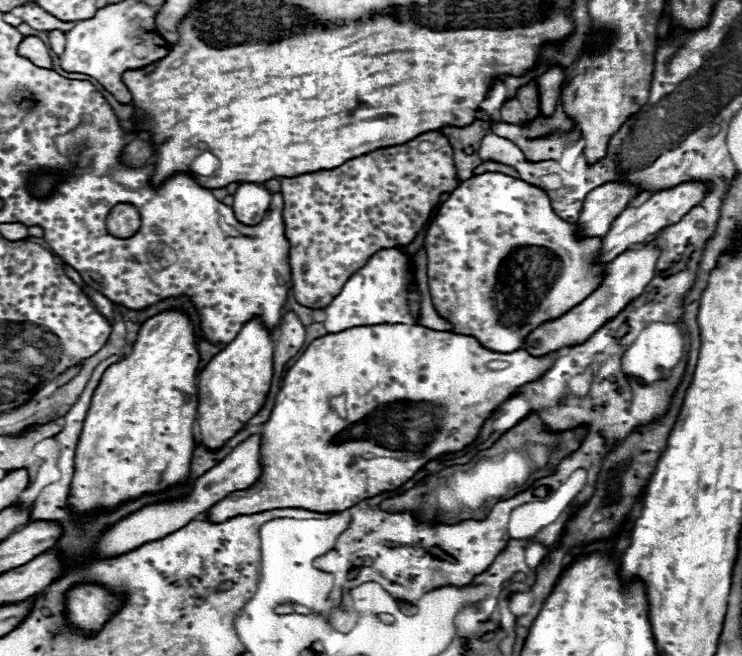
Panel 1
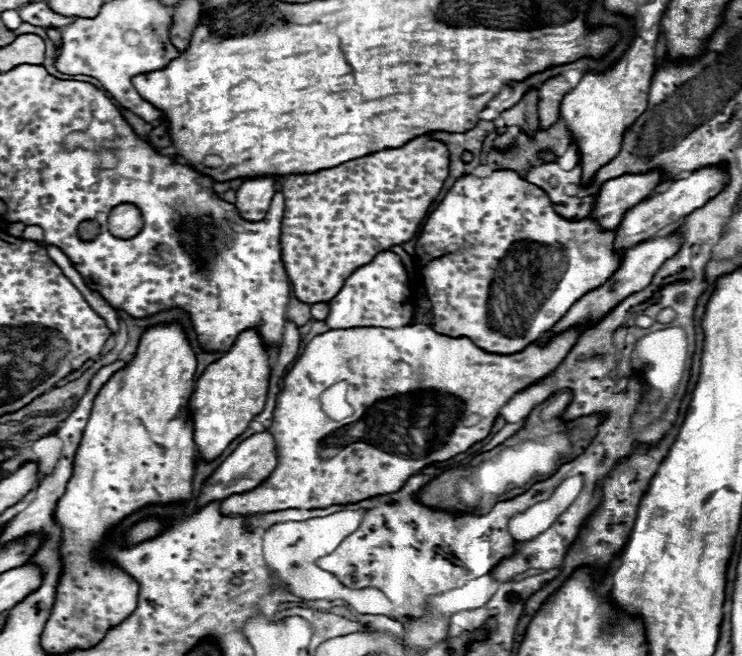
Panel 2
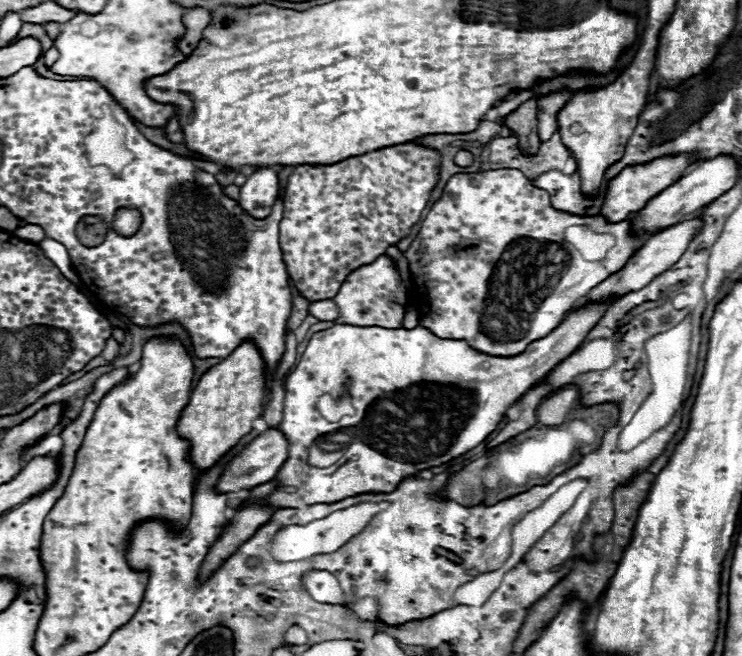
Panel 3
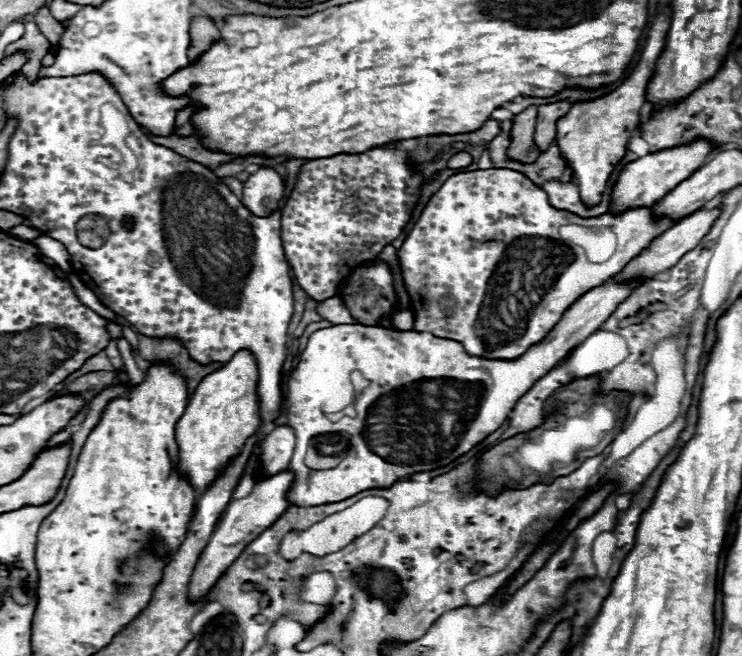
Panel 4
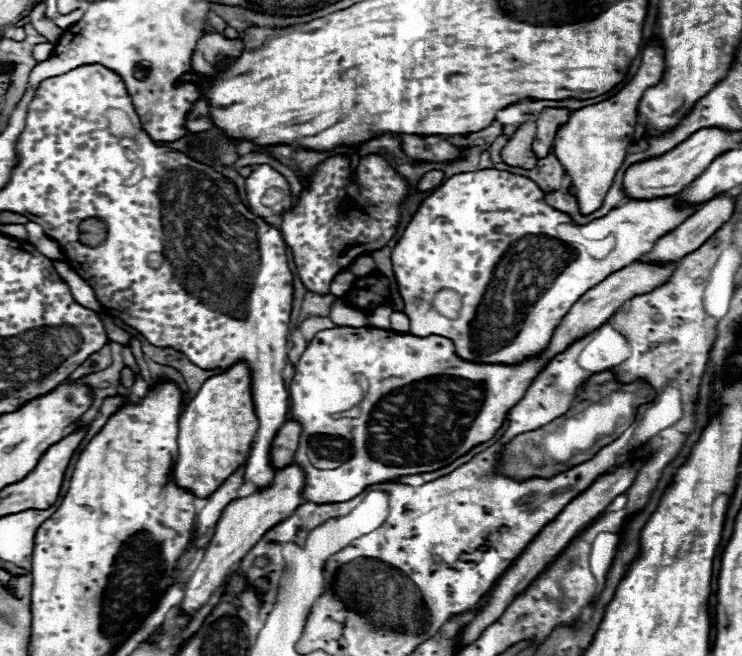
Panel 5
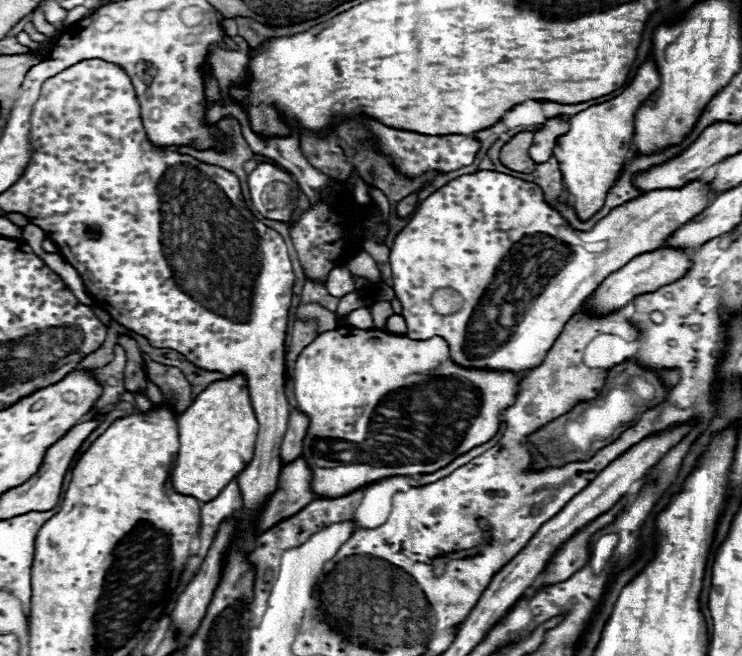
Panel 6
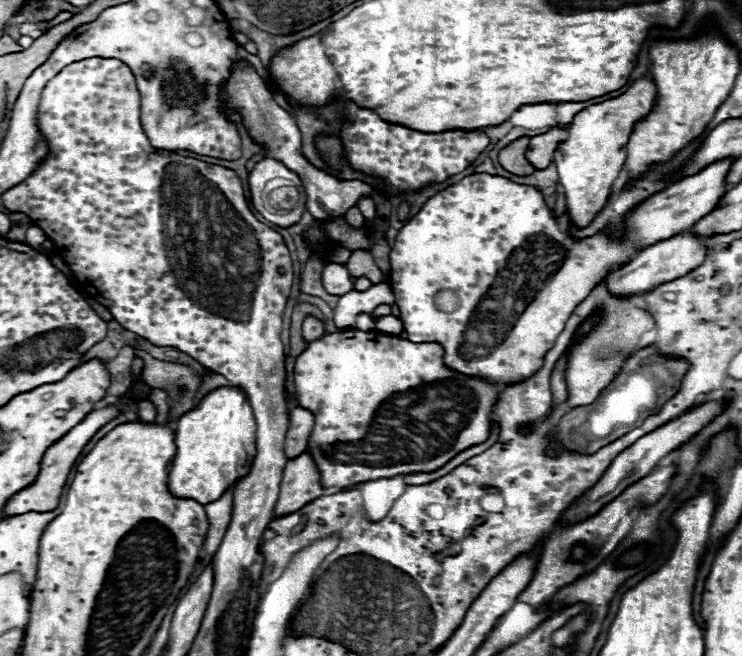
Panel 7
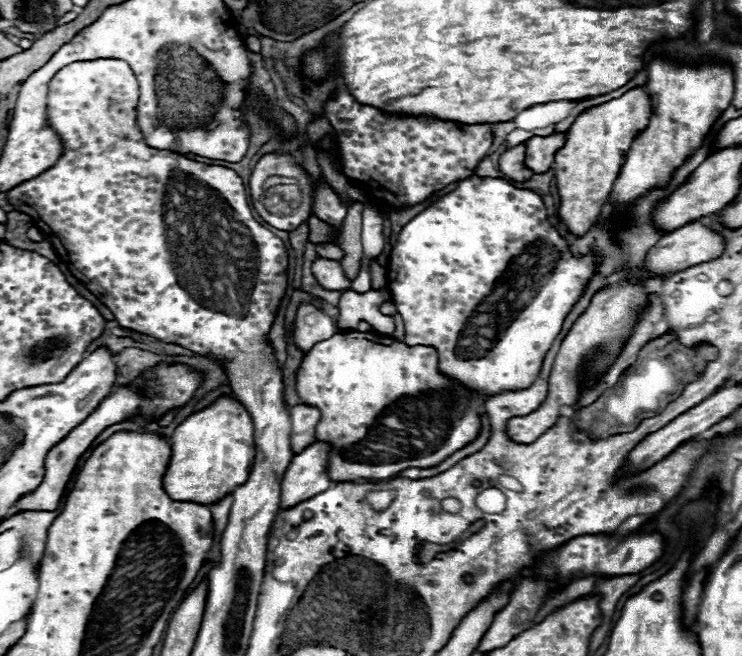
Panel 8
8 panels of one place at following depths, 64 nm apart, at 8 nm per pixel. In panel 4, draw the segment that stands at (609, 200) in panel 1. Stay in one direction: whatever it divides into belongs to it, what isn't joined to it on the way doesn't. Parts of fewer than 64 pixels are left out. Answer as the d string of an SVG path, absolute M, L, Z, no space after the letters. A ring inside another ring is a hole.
M696 140L688 146L678 146L672 150L664 150L660 154L648 154L636 162L626 164L612 188L612 202L610 202L608 212L622 214L628 208L650 206L652 202L660 200L664 194L668 194L668 190L672 190L672 186L678 186L684 178L688 178L688 174L692 174L692 170L696 170L696 166L700 166L700 162L706 162L714 152L716 150L708 142Z

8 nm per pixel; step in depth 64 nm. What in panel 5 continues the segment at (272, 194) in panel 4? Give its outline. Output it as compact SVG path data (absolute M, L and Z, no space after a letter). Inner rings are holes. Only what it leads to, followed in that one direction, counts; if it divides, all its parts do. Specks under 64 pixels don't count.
M260 164L248 178L246 178L246 200L250 204L250 210L258 216L266 216L262 212L264 206L260 206L260 198L262 194L266 194L268 188L282 188L286 190L286 178L276 172L274 168L270 168L268 164Z

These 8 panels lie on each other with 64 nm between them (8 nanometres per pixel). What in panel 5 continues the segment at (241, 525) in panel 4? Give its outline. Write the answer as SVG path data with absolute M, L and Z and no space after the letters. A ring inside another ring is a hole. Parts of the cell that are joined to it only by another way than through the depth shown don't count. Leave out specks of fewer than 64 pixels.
M292 464L292 466L286 466L284 470L278 470L270 486L256 490L248 498L234 500L226 506L226 510L222 512L222 518L218 520L216 532L204 550L202 562L198 564L198 568L194 570L194 574L188 578L188 582L184 586L182 610L190 618L204 604L210 602L210 598L214 596L216 590L220 590L220 586L226 584L230 574L236 570L240 558L262 538L262 534L266 530L270 530L272 526L276 526L278 522L282 522L284 518L288 518L288 514L292 514L292 510L302 504L300 496L298 496L302 486L304 486L304 472L300 470L300 466Z

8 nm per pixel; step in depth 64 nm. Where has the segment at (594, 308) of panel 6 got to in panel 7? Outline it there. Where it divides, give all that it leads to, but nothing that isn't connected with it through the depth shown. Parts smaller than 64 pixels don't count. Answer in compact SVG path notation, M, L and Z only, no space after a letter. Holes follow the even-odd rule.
M682 232L670 240L658 242L654 246L638 252L626 266L608 274L608 292L614 298L628 298L628 296L644 292L644 290L652 290L664 282L670 282L670 280L676 280L676 278L688 274L690 270L700 266L702 260L704 260L704 240L698 240L698 238Z

